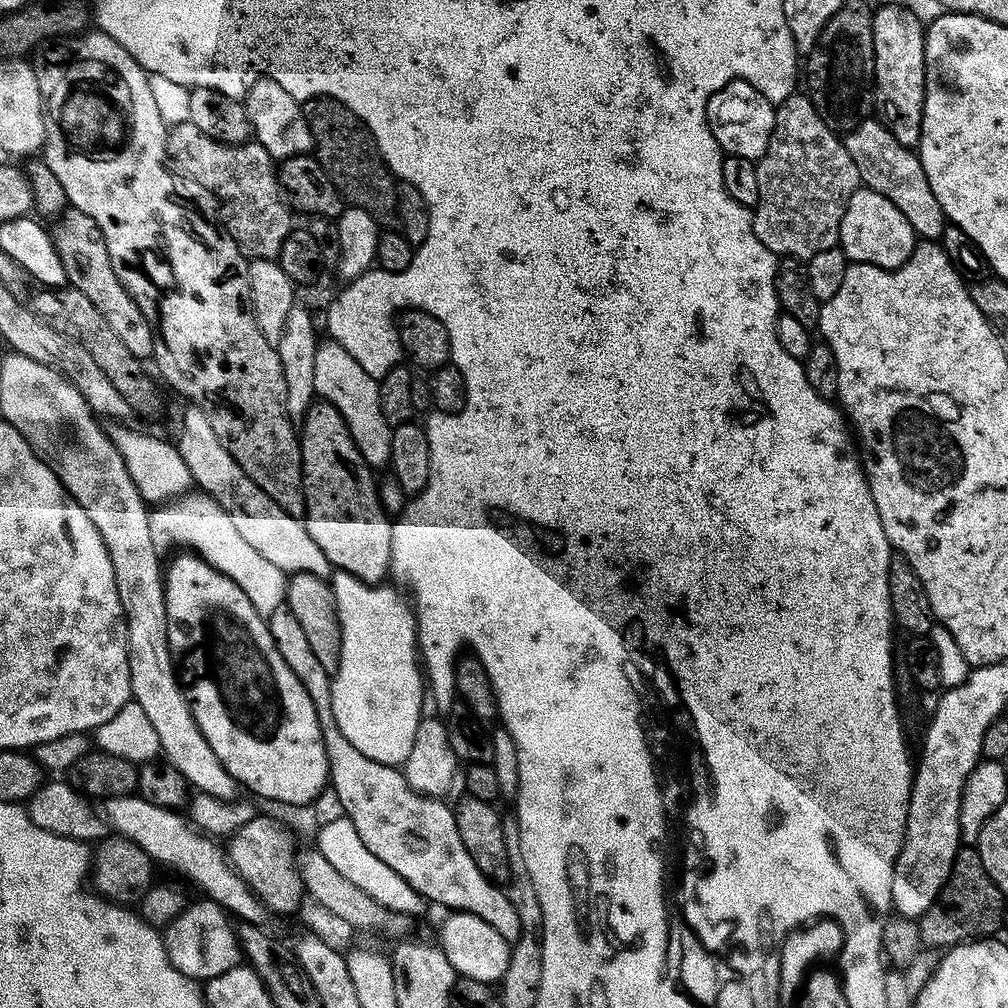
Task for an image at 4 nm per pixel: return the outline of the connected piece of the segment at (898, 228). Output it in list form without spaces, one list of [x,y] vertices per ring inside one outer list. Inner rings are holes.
[[[863,186],[857,188],[846,206],[846,214],[842,214],[838,245],[851,263],[897,268],[908,261],[917,243],[918,237],[910,222],[906,222],[906,214],[890,198],[882,198],[882,194]]]

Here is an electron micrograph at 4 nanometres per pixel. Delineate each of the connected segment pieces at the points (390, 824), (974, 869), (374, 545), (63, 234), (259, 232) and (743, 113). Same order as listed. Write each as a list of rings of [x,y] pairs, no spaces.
[[[288,607],[274,610],[272,616],[267,617],[268,629],[278,646],[278,654],[282,654],[282,662],[294,670],[294,678],[302,682],[306,694],[314,702],[314,710],[318,714],[318,722],[322,730],[324,739],[324,749],[328,759],[328,779],[331,791],[336,791],[336,800],[340,803],[339,811],[348,817],[350,822],[354,822],[354,830],[358,830],[358,838],[374,854],[382,860],[392,870],[404,879],[405,884],[409,884],[416,895],[425,901],[433,900],[436,904],[445,904],[448,910],[459,910],[469,912],[470,915],[477,915],[483,922],[498,930],[499,934],[509,942],[515,942],[520,937],[520,923],[518,922],[518,910],[510,906],[507,891],[503,887],[497,886],[493,881],[478,870],[474,858],[466,850],[462,838],[458,834],[456,825],[456,813],[451,807],[448,808],[443,799],[431,796],[420,795],[415,792],[404,777],[403,771],[399,767],[382,762],[374,762],[374,758],[366,758],[362,750],[357,750],[355,746],[350,746],[346,742],[346,734],[338,730],[338,722],[334,722],[334,710],[332,709],[332,682],[330,675],[322,668],[313,648],[305,637],[301,623]]]
[[[961,847],[954,858],[947,882],[937,894],[930,910],[919,917],[921,945],[925,949],[947,950],[957,944],[995,937],[1004,920],[1003,899],[1005,897],[999,886],[992,881],[990,874],[986,874],[986,866],[982,866],[982,858],[975,847]]]
[[[327,402],[313,403],[312,407],[308,409],[308,413],[304,416],[302,427],[299,429],[298,435],[300,437],[300,469],[304,472],[304,479],[302,481],[302,487],[304,489],[304,510],[310,538],[314,538],[314,542],[318,542],[322,554],[326,554],[326,558],[332,563],[333,569],[350,574],[354,578],[358,578],[364,584],[379,585],[381,581],[383,581],[380,579],[382,579],[383,576],[387,577],[389,575],[392,566],[390,538],[392,537],[393,521],[380,504],[378,480],[372,477],[372,472],[374,472],[373,465],[368,464],[362,458],[358,446],[352,441],[351,436],[348,435],[348,427],[342,418],[342,414],[338,414],[338,410],[333,404]]]
[[[68,210],[59,217],[60,225],[51,229],[50,235],[52,244],[56,247],[59,267],[64,267],[64,272],[68,275],[67,283],[71,287],[82,290],[90,302],[110,322],[110,330],[118,334],[118,338],[130,350],[130,354],[141,358],[153,355],[157,337],[154,335],[153,325],[148,323],[148,319],[142,314],[138,302],[130,298],[126,286],[118,282],[118,274],[114,274],[114,266],[110,266],[110,254],[106,250],[104,236],[100,232],[100,227],[86,214],[75,210]]]
[[[174,124],[168,129],[168,158],[185,177],[188,175],[193,180],[189,181],[197,189],[205,193],[208,191],[220,203],[220,216],[224,219],[223,231],[232,237],[232,241],[239,246],[241,252],[258,260],[275,261],[279,257],[284,240],[294,229],[294,222],[288,213],[288,204],[280,193],[282,180],[278,175],[277,161],[273,160],[262,145],[255,142],[226,144],[223,140],[202,134],[202,130],[198,130],[198,126],[193,124]]]
[[[732,80],[720,92],[715,92],[706,106],[706,118],[721,152],[758,161],[770,146],[770,134],[776,121],[776,104],[767,100],[750,82]]]

